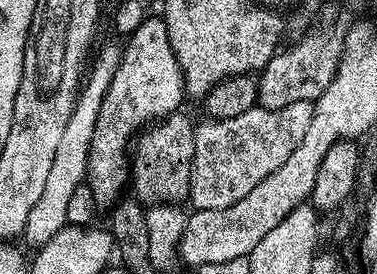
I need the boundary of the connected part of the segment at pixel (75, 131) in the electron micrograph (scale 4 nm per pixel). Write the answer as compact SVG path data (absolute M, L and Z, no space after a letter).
M106 47L97 56L95 62L93 59L89 74L79 89L68 125L64 128L63 135L60 136L59 147L56 148L51 171L48 172L47 183L44 184L43 195L36 200L31 212L28 212L28 224L23 230L22 238L31 246L31 249L37 250L67 225L69 199L76 192L76 188L85 183L88 152L91 151L96 119L99 116L100 105L103 104L104 96L107 95L108 87L112 82L112 76L119 67L120 58L121 49L119 47Z

